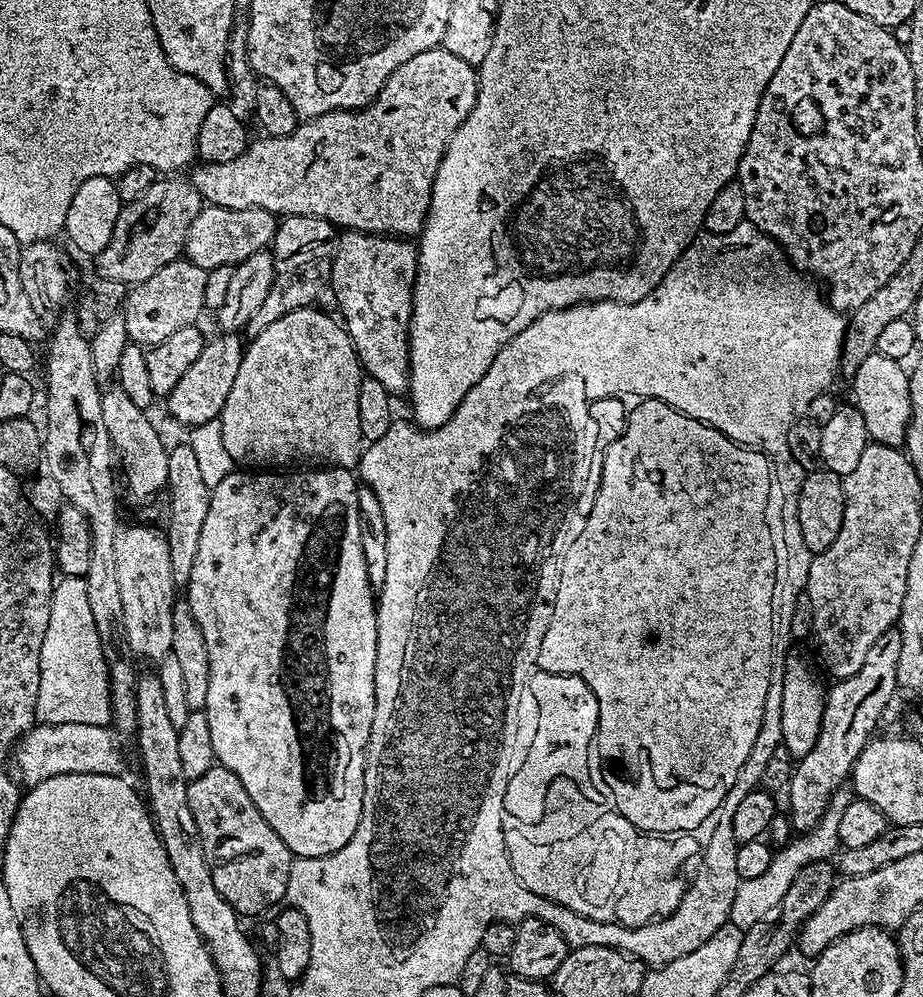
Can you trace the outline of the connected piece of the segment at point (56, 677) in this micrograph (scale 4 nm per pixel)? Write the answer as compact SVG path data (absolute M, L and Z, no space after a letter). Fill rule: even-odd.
M64 576L52 589L50 622L40 655L36 719L41 724L82 722L86 726L108 726L112 722L108 667L98 642L94 614L90 614L83 576Z

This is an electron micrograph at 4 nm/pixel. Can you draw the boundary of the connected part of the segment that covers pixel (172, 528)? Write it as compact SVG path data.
M188 442L171 445L168 448L168 486L170 494L170 522L166 535L170 546L170 574L178 586L187 585L190 570L194 570L194 558L198 554L198 538L202 538L202 526L206 523L206 510L210 510L212 489L202 478L197 457Z

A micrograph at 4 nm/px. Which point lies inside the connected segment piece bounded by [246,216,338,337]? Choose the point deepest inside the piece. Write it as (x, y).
(302, 249)

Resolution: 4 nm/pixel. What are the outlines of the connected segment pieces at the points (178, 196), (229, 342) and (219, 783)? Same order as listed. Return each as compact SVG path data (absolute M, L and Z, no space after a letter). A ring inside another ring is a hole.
M157 178L134 202L123 205L114 222L113 234L105 248L94 256L96 276L102 280L129 286L146 282L162 266L181 259L190 222L200 213L202 201L198 190L187 179Z
M235 331L217 334L205 343L202 354L190 365L190 370L182 374L178 386L170 390L166 397L168 412L180 424L188 424L189 429L198 427L211 420L219 421L220 411L226 406L226 398L230 398L230 390L234 386L234 378L238 375L238 366L242 366L242 358L246 347Z
M214 766L202 774L202 778L194 778L188 781L188 797L190 798L190 814L194 814L194 822L198 822L198 834L202 838L204 853L212 865L214 874L214 886L218 894L230 902L230 906L241 917L256 916L267 908L275 909L277 905L288 895L288 879L290 878L290 866L293 862L292 851L274 834L274 826L262 818L258 806L250 794L246 794L246 786L238 782L238 774L234 774L225 768Z

